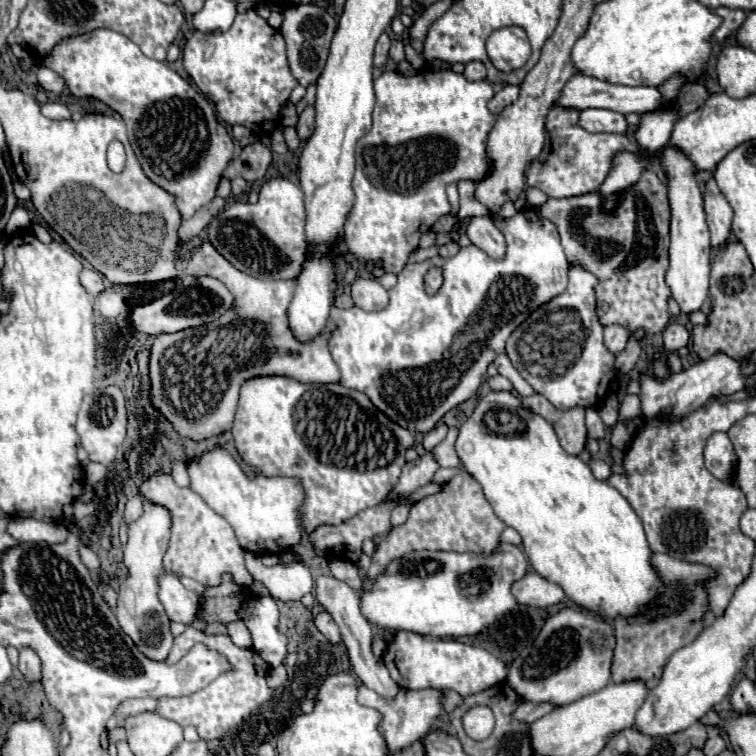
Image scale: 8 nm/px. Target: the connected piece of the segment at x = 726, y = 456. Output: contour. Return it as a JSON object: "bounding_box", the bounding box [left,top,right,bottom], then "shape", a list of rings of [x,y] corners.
{"bounding_box":[704,433,736,481],"shape":[[[726,433],[710,435],[710,439],[706,441],[706,447],[704,447],[704,463],[706,463],[706,469],[714,477],[718,477],[722,481],[730,479],[732,467],[736,463],[736,455],[732,451],[732,443]]]}

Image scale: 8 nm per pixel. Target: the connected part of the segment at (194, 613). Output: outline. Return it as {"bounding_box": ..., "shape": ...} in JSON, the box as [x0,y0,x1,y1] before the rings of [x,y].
{"bounding_box":[158,575,200,625],"shape":[[[162,575],[160,577],[160,593],[158,593],[166,615],[170,621],[180,621],[184,625],[192,625],[198,619],[200,601],[194,591],[184,589],[176,575]]]}

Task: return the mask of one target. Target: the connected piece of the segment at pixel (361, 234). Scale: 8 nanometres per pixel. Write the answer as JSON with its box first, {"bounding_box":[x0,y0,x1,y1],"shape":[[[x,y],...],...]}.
{"bounding_box":[344,69,496,275],"shape":[[[444,69],[424,71],[414,77],[384,71],[374,81],[374,93],[376,111],[372,115],[372,129],[360,139],[360,145],[356,145],[356,173],[352,181],[356,203],[344,227],[344,241],[348,253],[362,265],[380,263],[386,273],[398,275],[408,263],[410,253],[418,249],[422,231],[430,229],[440,215],[448,213],[446,185],[460,179],[478,181],[490,171],[486,141],[496,121],[488,109],[494,91],[488,81],[468,81],[462,73]]]}

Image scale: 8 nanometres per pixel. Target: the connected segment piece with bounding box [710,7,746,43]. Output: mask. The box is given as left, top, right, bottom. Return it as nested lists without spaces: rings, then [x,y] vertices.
[[[718,7],[718,9],[714,9],[714,13],[720,15],[724,21],[722,21],[722,25],[712,33],[712,37],[710,37],[712,43],[722,43],[722,41],[726,41],[732,33],[738,31],[738,27],[740,27],[740,25],[744,23],[744,19],[746,19],[746,13],[744,13],[742,9]]]

